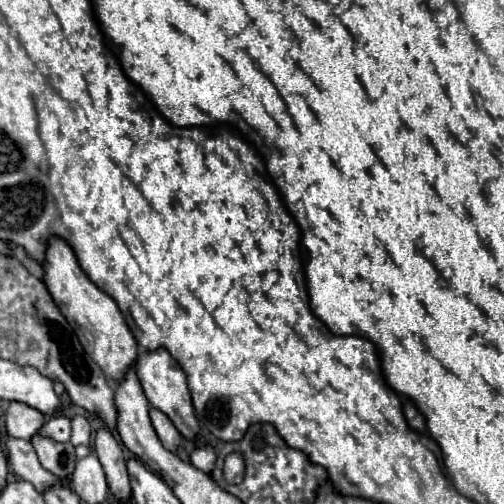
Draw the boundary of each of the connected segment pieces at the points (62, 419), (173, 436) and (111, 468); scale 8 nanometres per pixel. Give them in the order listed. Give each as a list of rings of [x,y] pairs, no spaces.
[[[52,416],[42,428],[40,428],[40,434],[42,436],[50,436],[54,440],[54,432],[64,432],[64,440],[68,440],[68,428],[70,426],[70,420],[66,416]]]
[[[150,406],[150,420],[152,420],[152,426],[154,426],[154,430],[156,430],[162,446],[166,450],[170,450],[170,452],[176,452],[176,448],[180,444],[180,432],[170,422],[170,418],[164,412],[160,412],[158,408]]]
[[[100,428],[96,432],[94,448],[106,472],[110,492],[114,494],[116,500],[126,502],[130,498],[130,482],[128,482],[128,472],[126,472],[126,460],[124,460],[118,440],[114,438],[114,432],[108,428]]]

